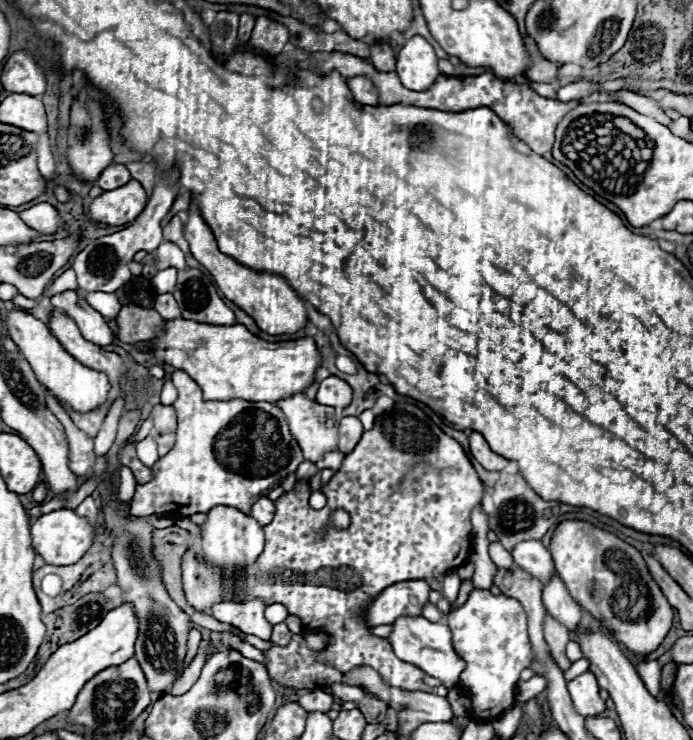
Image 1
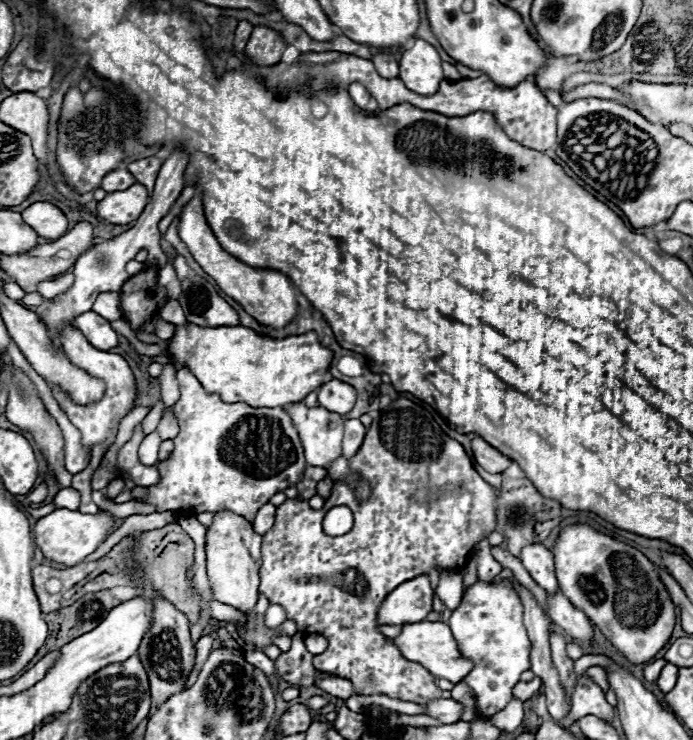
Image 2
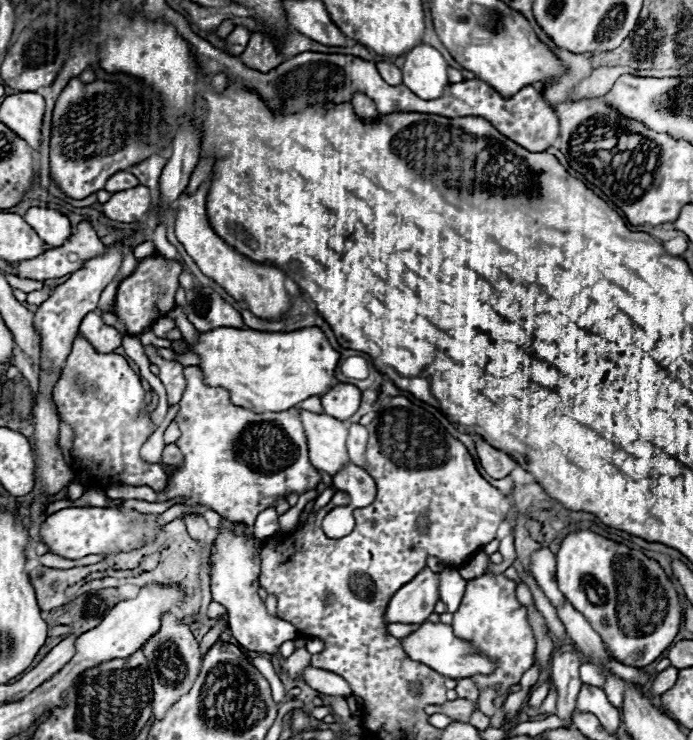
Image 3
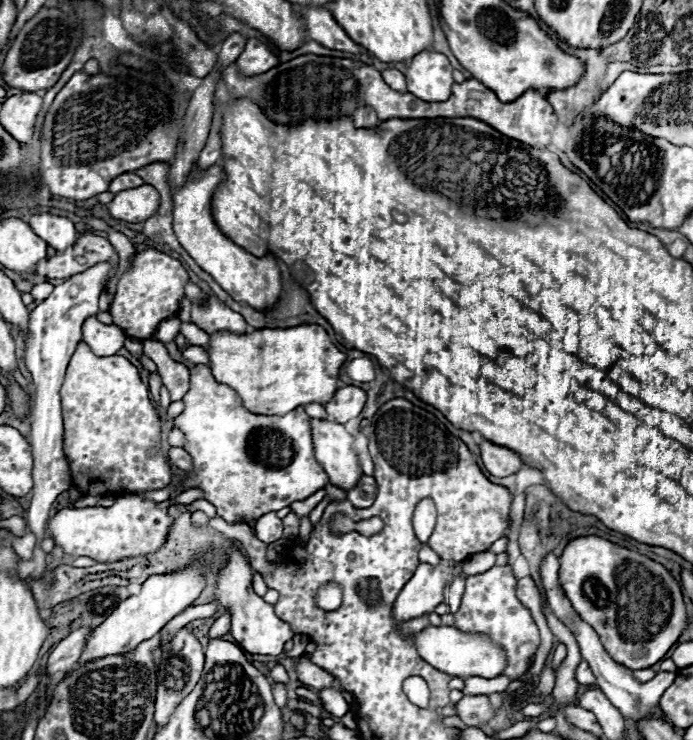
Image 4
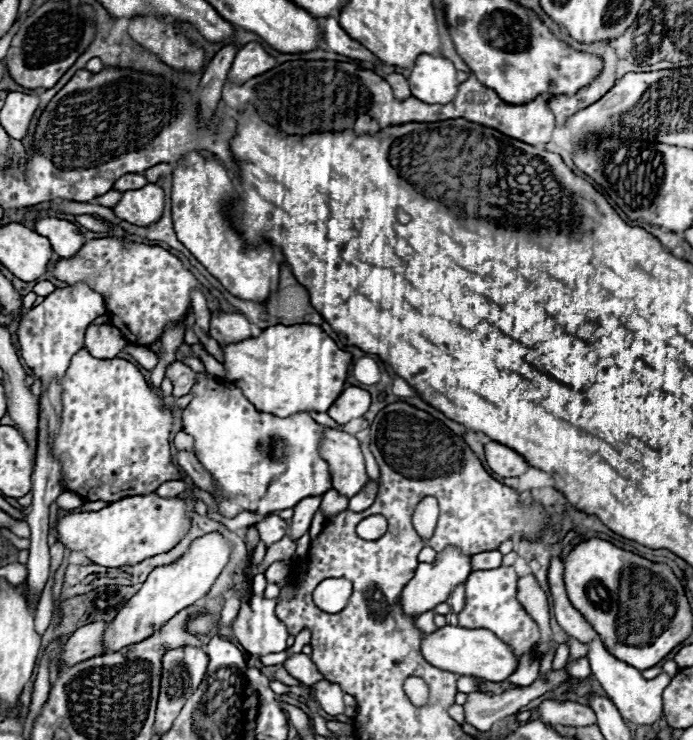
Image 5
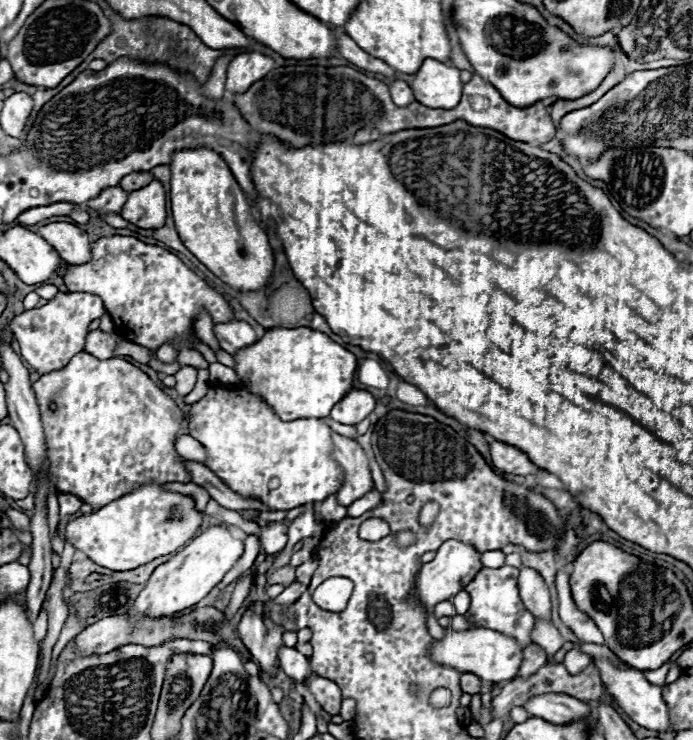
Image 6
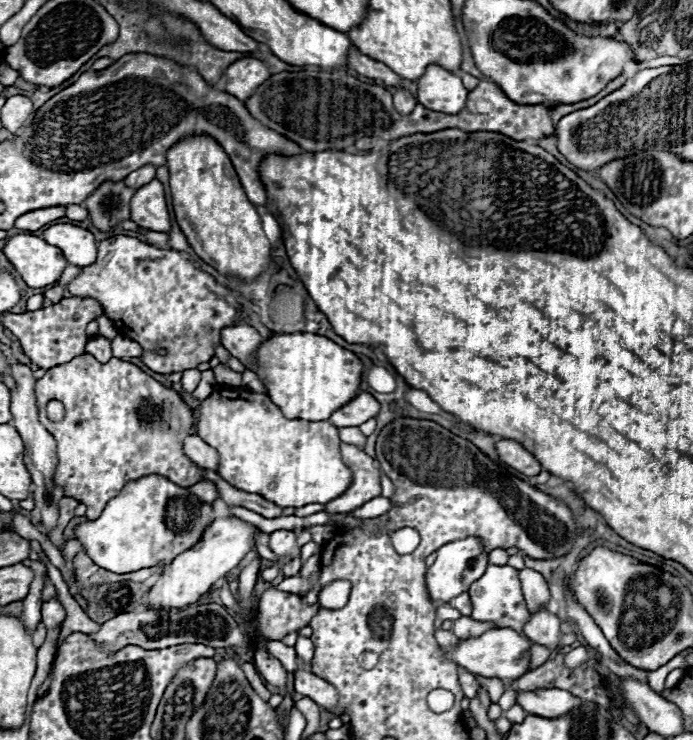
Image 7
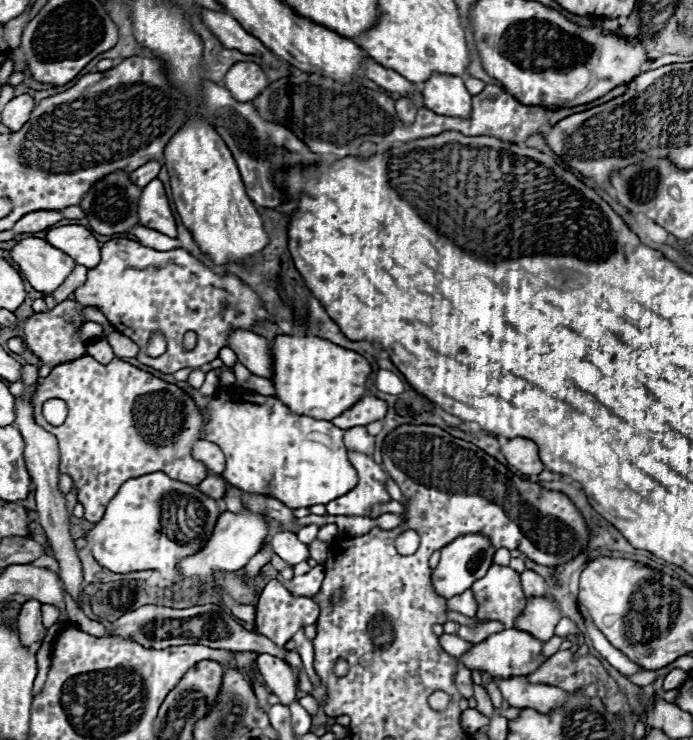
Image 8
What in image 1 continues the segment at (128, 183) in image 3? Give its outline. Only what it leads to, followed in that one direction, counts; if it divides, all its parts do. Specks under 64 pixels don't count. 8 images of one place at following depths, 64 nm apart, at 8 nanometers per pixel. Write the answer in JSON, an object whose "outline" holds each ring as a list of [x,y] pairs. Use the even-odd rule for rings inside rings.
{"outline":[[[112,164],[110,168],[106,168],[106,172],[102,172],[102,176],[96,180],[96,184],[102,190],[114,190],[114,188],[128,184],[130,180],[132,180],[132,176],[124,164]]]}

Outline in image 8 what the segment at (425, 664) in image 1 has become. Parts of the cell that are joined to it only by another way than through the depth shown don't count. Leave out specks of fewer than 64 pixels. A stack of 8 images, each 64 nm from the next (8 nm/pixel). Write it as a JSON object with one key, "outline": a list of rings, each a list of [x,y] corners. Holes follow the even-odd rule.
{"outline":[[[506,628],[498,634],[488,636],[484,642],[474,644],[472,650],[468,654],[462,656],[462,664],[468,666],[470,670],[486,670],[490,672],[494,678],[502,678],[502,676],[520,676],[520,674],[530,674],[536,672],[548,658],[542,654],[542,646],[544,642],[534,638],[532,634],[524,632],[524,630],[516,630],[516,628]]]}

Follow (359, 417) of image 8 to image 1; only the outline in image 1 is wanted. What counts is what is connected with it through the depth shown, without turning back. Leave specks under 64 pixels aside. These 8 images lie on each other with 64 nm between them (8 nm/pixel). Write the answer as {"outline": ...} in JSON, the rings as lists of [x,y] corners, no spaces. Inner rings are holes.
{"outline":[[[330,376],[330,378],[320,382],[316,402],[324,404],[324,406],[346,408],[352,402],[352,388],[344,380],[340,380],[336,376]]]}

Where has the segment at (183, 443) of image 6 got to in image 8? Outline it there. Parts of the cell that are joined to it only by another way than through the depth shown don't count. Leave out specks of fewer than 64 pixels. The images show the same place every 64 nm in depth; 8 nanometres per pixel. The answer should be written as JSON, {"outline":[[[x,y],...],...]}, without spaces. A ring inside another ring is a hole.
{"outline":[[[198,440],[194,444],[194,458],[202,460],[212,474],[222,474],[226,466],[226,458],[220,450],[220,446],[208,442],[208,440]]]}

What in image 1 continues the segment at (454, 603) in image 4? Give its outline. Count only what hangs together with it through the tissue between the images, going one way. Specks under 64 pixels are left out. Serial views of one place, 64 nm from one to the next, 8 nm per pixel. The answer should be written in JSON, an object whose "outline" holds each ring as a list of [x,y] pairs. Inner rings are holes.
{"outline":[[[450,572],[450,574],[446,574],[446,576],[440,580],[440,594],[442,594],[450,604],[454,604],[456,598],[458,598],[458,588],[460,588],[460,584],[462,584],[460,576],[458,576],[456,572]]]}

